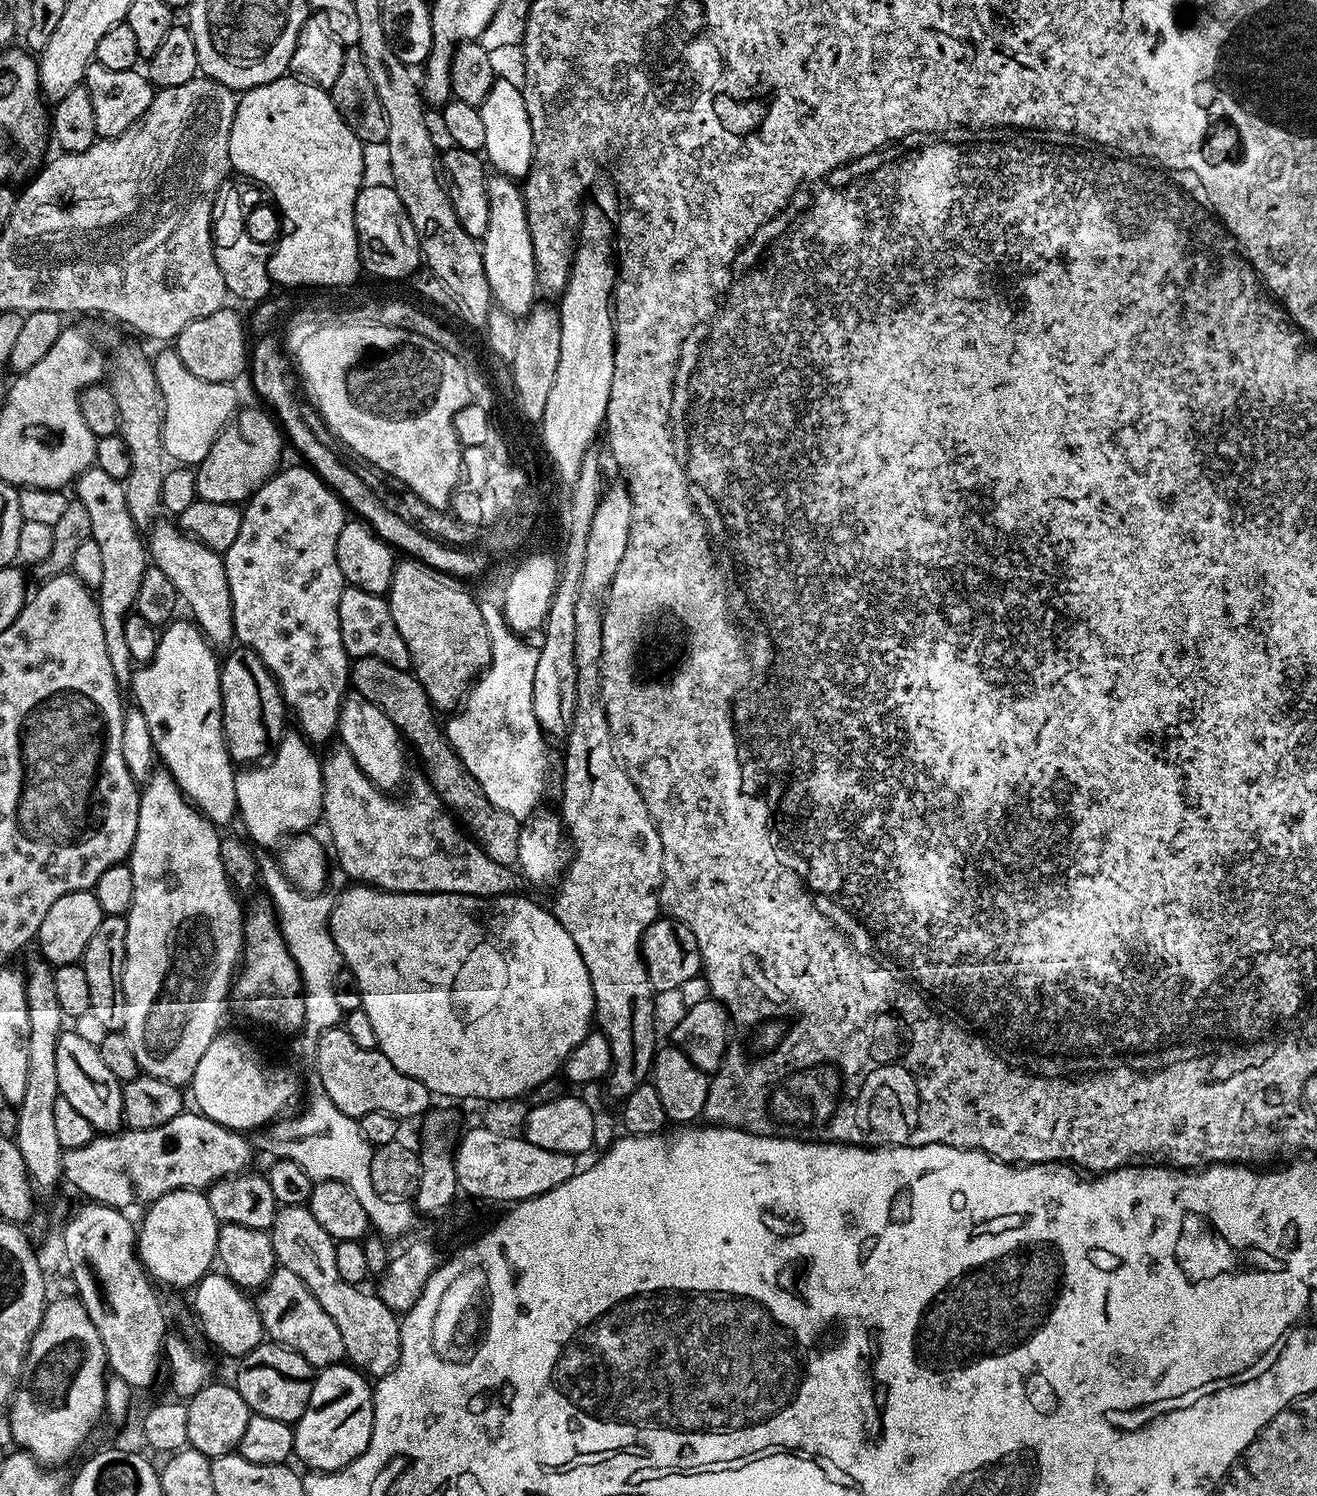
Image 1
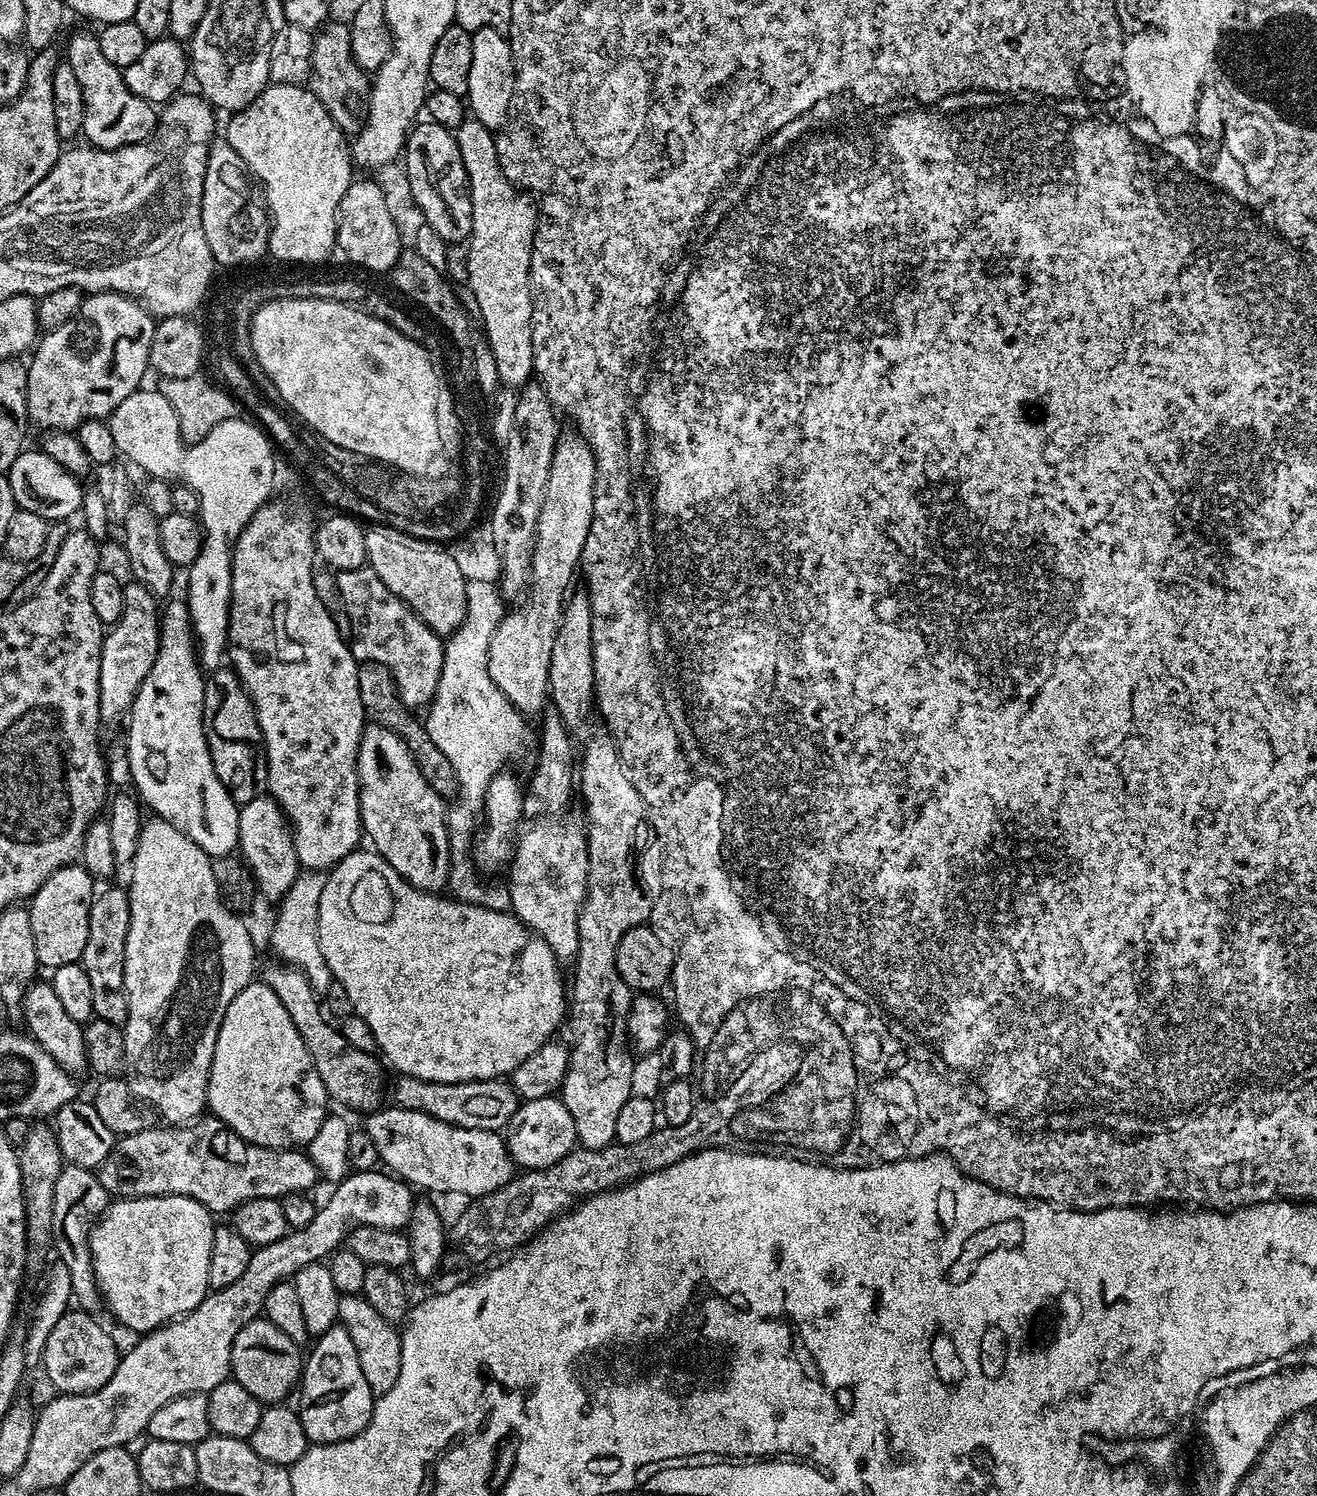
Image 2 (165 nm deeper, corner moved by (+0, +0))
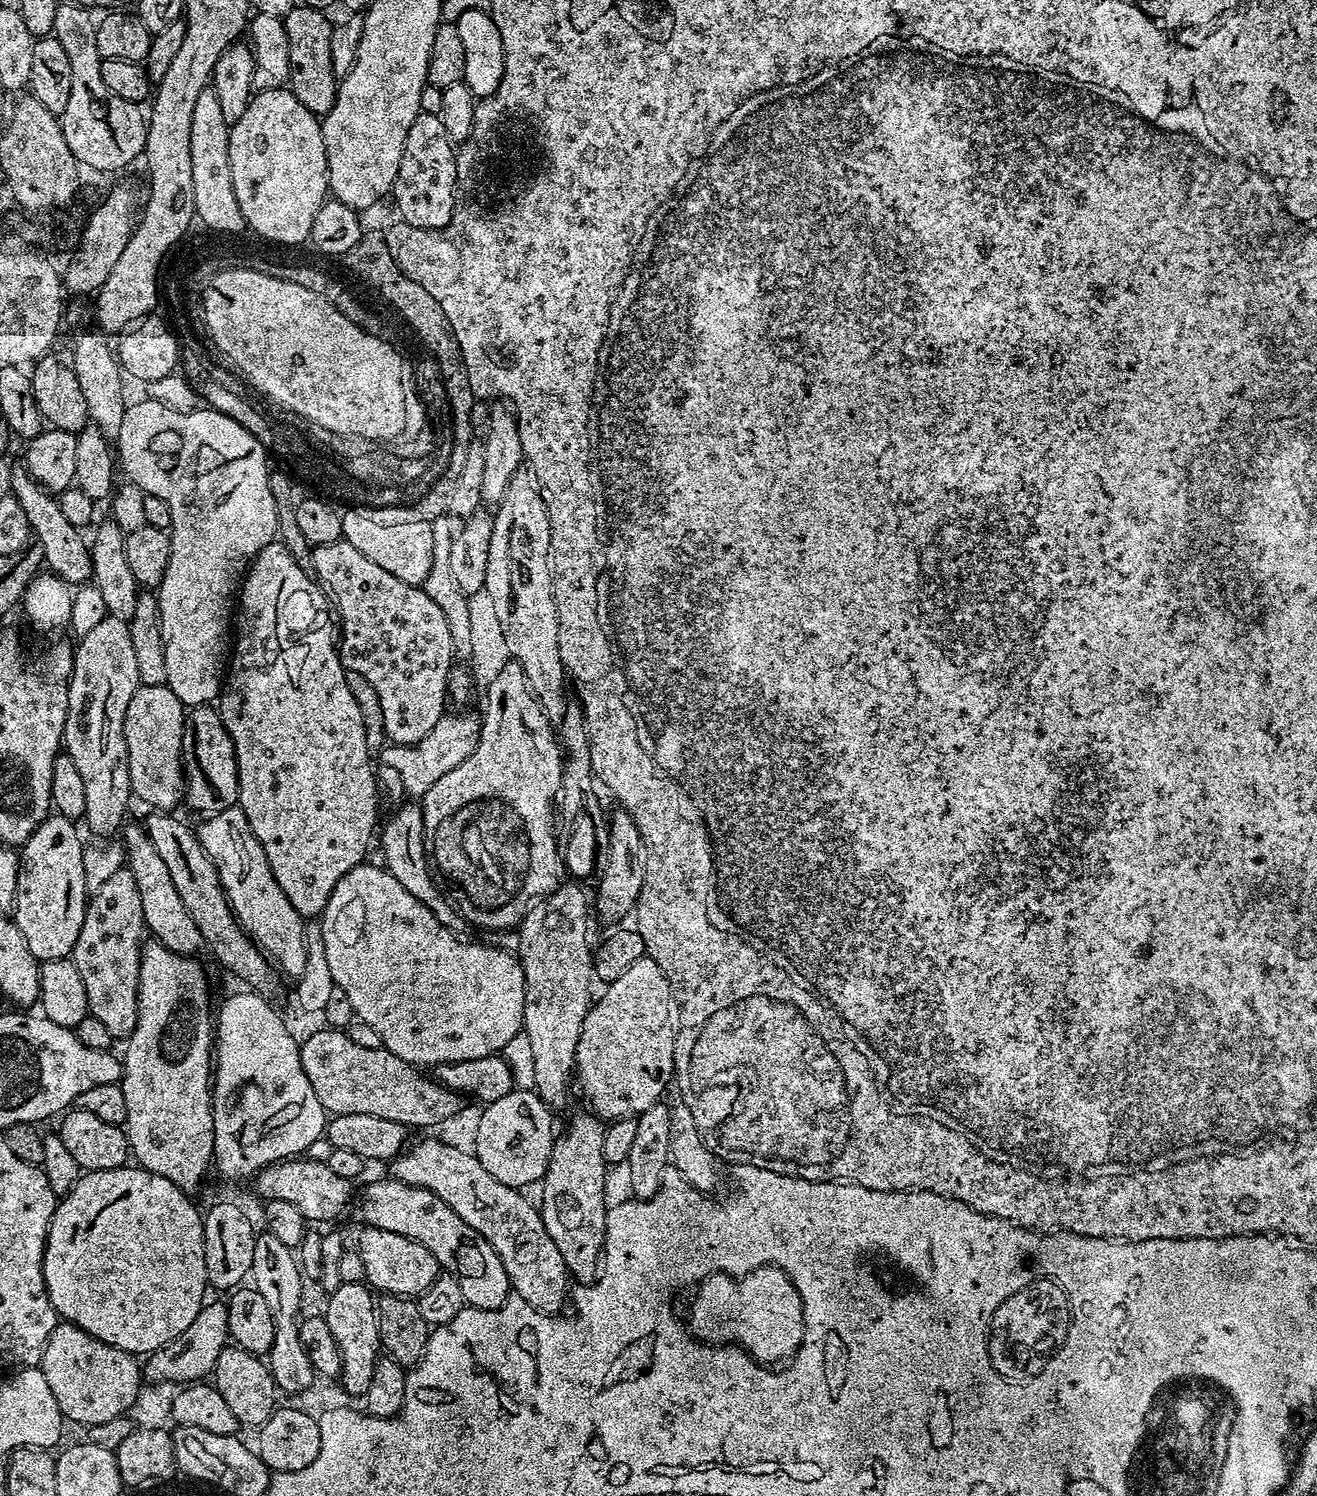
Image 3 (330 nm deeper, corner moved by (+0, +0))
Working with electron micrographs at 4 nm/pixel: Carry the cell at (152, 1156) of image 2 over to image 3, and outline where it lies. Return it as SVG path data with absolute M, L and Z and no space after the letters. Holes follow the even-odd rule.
M293 1158L282 1160L278 1164L269 1164L261 1172L256 1173L254 1177L256 1183L256 1192L261 1196L261 1201L281 1200L282 1202L294 1202L298 1210L302 1210L305 1221L316 1222L312 1220L336 1220L348 1208L348 1203L353 1203L354 1192L352 1196L353 1181L341 1178L339 1174L334 1174L330 1166L323 1160L310 1160L307 1158Z

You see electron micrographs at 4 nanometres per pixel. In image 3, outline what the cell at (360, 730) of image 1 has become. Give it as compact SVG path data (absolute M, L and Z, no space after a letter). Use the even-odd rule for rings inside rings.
M416 802L404 805L384 826L382 826L382 850L384 852L384 866L392 877L398 879L403 887L414 898L422 902L423 905L431 909L438 922L448 927L461 923L462 917L455 903L444 893L439 892L430 874L432 868L428 855L427 837L424 833L424 813L423 807Z

